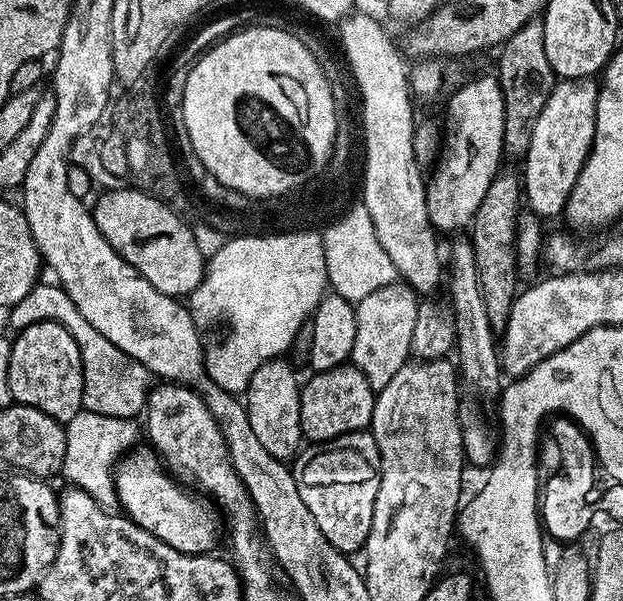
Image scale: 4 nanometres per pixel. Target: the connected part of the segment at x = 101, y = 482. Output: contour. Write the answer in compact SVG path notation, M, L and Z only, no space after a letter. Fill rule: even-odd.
M86 409L80 410L68 424L65 424L66 431L66 452L63 458L63 469L61 476L71 486L81 488L84 492L90 493L96 501L103 507L112 507L117 504L114 468L120 456L127 454L138 442L138 437L142 435L142 429L138 427L139 422L133 418L108 417L99 415Z

